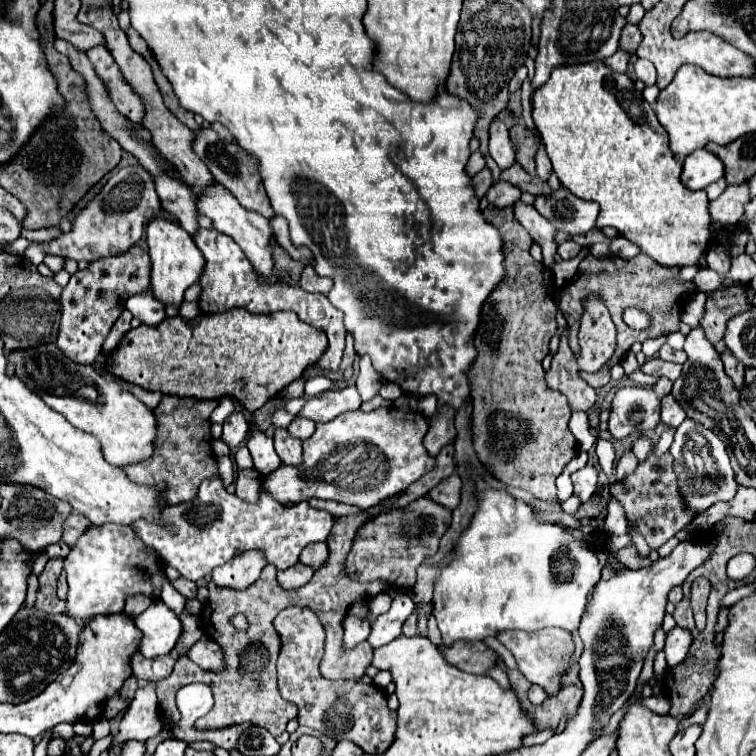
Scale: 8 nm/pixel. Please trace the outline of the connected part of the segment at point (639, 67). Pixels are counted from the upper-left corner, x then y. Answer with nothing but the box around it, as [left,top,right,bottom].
[635,58,655,86]

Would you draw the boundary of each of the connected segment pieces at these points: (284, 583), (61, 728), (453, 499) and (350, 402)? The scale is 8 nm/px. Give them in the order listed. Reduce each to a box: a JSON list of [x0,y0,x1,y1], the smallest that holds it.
[[277,564,313,590],[45,723,75,740],[429,474,461,510],[297,386,361,422]]

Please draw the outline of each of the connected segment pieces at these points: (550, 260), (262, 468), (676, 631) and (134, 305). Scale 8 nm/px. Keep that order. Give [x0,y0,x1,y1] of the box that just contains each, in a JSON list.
[[513,200,555,268],[247,430,281,476],[663,626,693,666],[125,290,165,326]]

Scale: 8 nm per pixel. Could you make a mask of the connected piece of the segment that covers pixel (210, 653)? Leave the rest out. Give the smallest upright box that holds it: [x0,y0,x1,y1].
[187,636,223,672]

